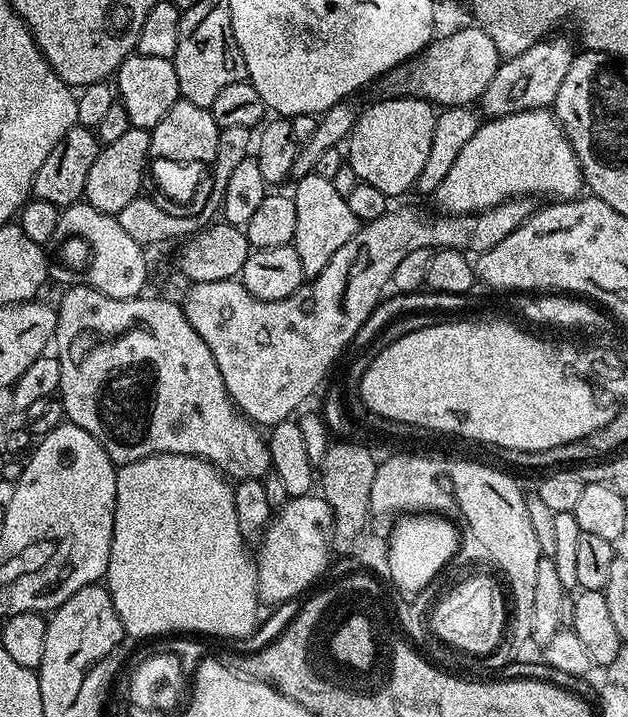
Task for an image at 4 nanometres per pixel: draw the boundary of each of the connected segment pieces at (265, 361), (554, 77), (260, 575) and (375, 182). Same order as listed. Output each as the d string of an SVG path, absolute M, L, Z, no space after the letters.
M528 198L507 200L485 212L471 212L465 216L437 214L435 211L423 212L420 208L393 207L382 218L374 218L356 232L326 262L326 266L318 275L311 277L300 285L300 289L281 300L259 300L250 295L239 279L219 280L218 282L193 283L192 288L182 299L182 307L190 326L210 346L210 354L214 354L214 362L222 374L222 382L226 386L228 396L257 426L271 426L289 419L301 401L318 392L324 375L332 368L332 363L344 352L344 347L360 332L360 327L368 320L368 315L376 308L380 295L392 283L394 270L398 270L398 262L406 258L406 254L414 254L414 250L439 250L453 248L455 252L479 254L498 246L506 234L518 230L527 222L534 211L533 201Z
M552 34L539 40L530 50L522 50L522 54L507 57L499 66L498 74L494 74L490 86L486 86L486 94L478 101L478 108L485 117L509 116L522 114L526 110L539 108L551 109L558 98L558 90L570 71L572 59L576 57L577 49L564 36Z
M293 496L284 503L268 527L263 529L262 539L259 541L260 553L257 556L255 553L254 556L259 599L265 605L275 606L286 600L303 597L312 588L311 584L323 572L325 575L329 571L330 537L333 532L332 508L324 501L323 496Z
M413 96L380 98L377 101L377 104L370 105L356 117L356 125L346 141L346 148L349 148L349 152L346 152L346 164L354 170L359 183L375 186L377 190L382 190L382 194L396 198L403 192L411 193L415 189L418 174L422 174L422 166L426 166L426 158L430 158L438 112L429 101L416 100Z

